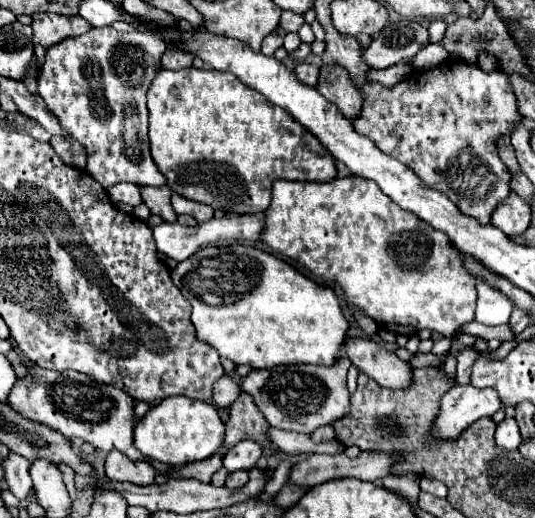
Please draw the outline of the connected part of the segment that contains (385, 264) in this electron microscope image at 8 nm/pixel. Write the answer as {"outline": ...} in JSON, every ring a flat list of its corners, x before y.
{"outline":[[337,177,329,183,301,183,301,181,275,181,273,185,273,199,271,199,271,207,265,211,265,221,267,221,267,227,263,231,263,237,261,241,265,245,269,245,273,251,279,251,283,253,285,257,289,259,295,259,299,261,303,267,307,267,311,273,319,275,321,279,325,281,337,281,345,295,347,295,347,301,361,313,365,313,367,317,375,319,377,325,385,327,387,331,391,333,401,333,401,335,413,335,421,329,431,329,431,331,437,331,445,337,453,337,459,327,463,327,465,323,473,321,475,317,475,303,477,303,477,289,475,289,475,283,477,279,467,273,465,265,463,265,463,257,459,255,459,251,455,249,455,245,449,241,449,237,443,233,443,231,437,231,433,229,431,225,427,225,425,221,421,221,419,217,415,217,413,213,401,209,389,195,385,195,375,181,369,181,369,179,361,179,361,177]]}

